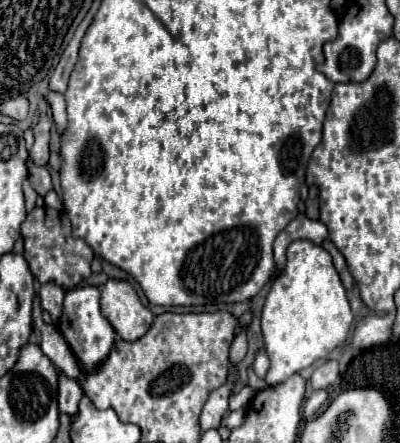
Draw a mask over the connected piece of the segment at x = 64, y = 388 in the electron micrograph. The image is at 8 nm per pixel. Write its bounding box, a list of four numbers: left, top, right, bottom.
[59,372,81,416]

